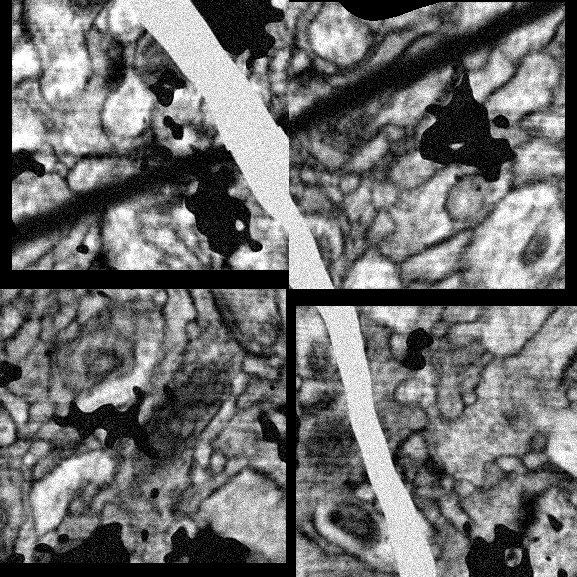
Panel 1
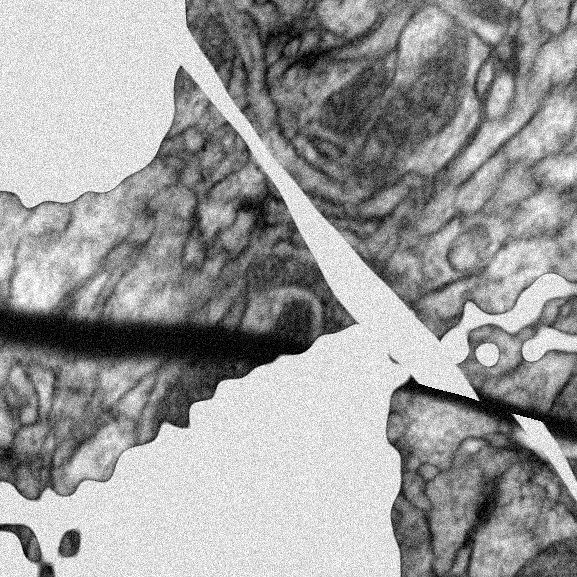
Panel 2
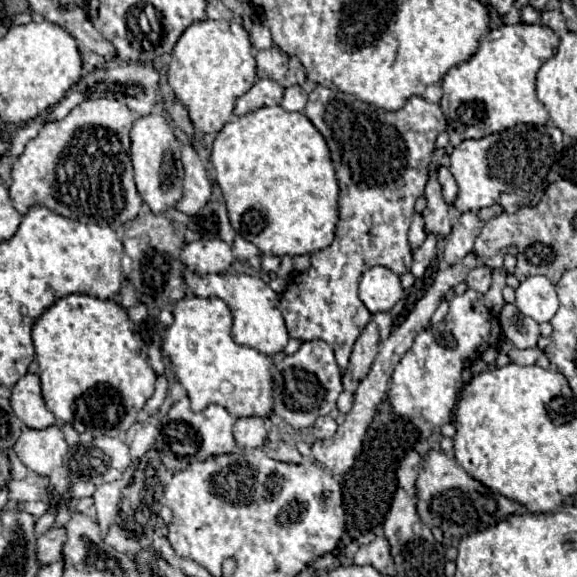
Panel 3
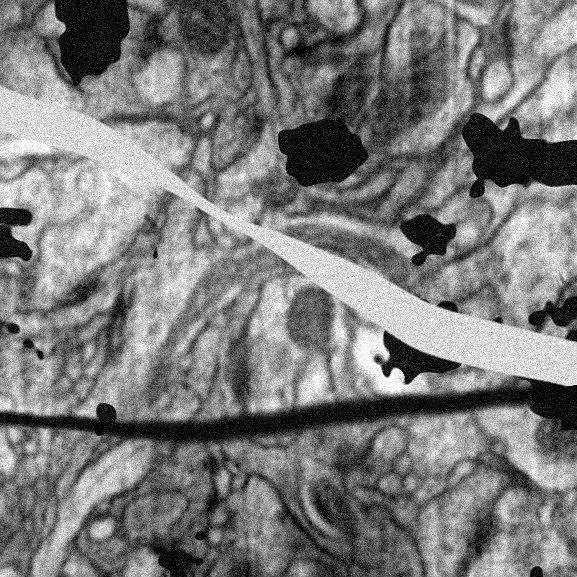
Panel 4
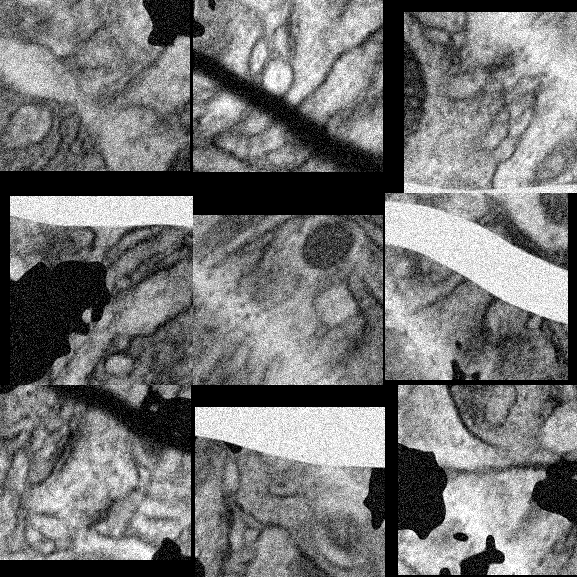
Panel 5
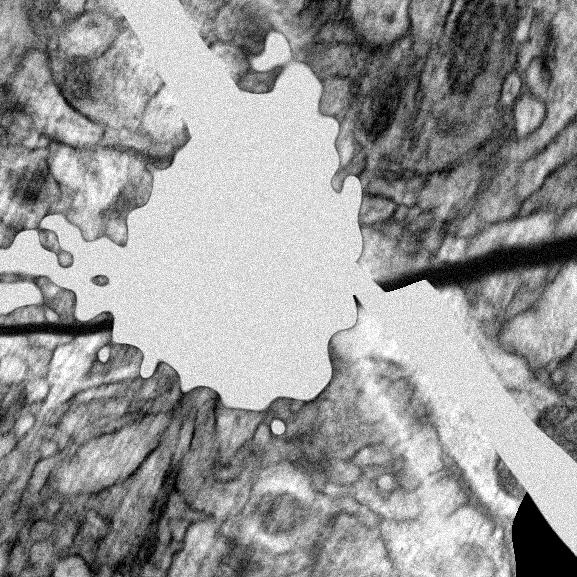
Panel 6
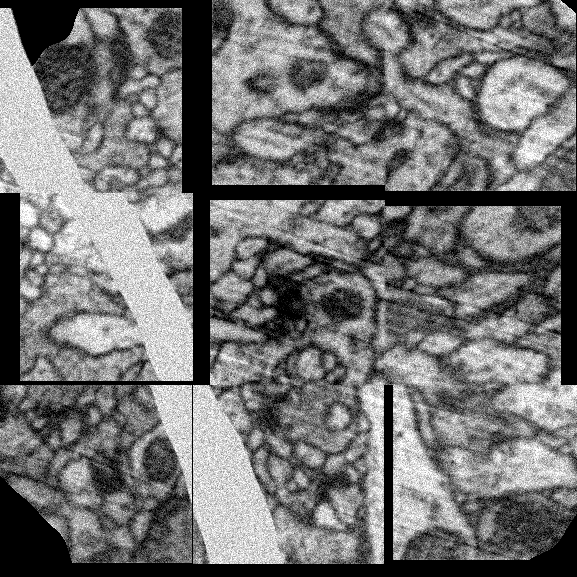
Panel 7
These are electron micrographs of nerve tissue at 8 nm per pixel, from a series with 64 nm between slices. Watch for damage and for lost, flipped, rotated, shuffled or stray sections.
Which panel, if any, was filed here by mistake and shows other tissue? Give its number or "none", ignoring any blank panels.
3

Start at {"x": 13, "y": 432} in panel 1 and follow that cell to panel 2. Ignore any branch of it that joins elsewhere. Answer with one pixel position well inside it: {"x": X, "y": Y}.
{"x": 28, "y": 408}

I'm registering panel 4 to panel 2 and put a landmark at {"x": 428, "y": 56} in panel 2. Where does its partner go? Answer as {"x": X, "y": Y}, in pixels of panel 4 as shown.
{"x": 417, "y": 47}

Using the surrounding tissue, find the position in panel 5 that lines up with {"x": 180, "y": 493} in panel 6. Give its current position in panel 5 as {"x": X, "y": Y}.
{"x": 243, "y": 507}

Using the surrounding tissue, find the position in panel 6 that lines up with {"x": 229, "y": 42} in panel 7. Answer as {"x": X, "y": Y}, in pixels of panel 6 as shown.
{"x": 63, "y": 192}

